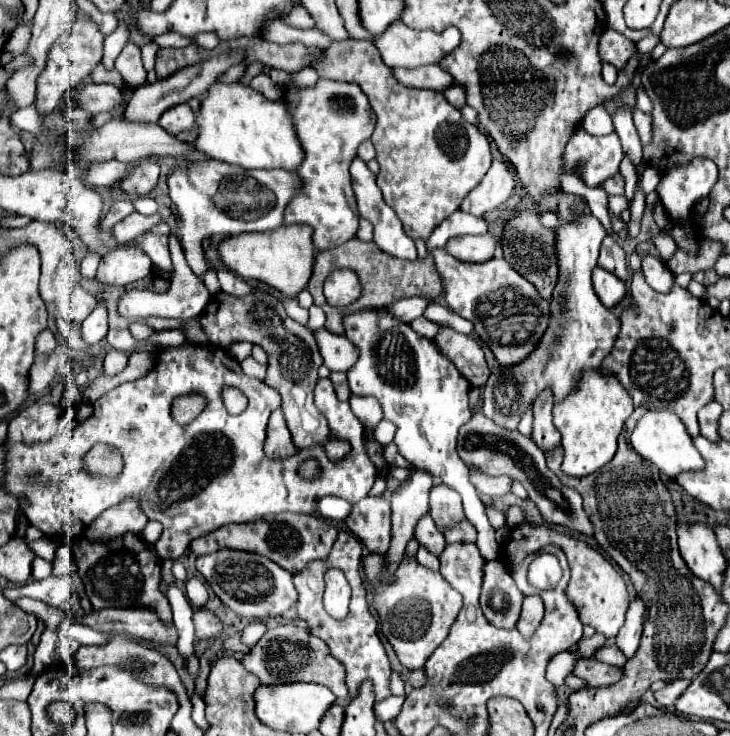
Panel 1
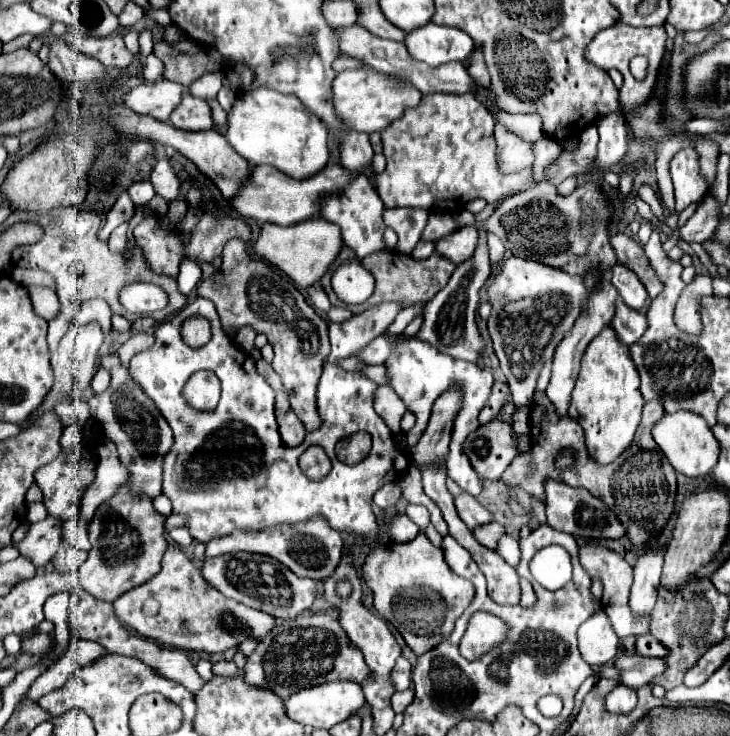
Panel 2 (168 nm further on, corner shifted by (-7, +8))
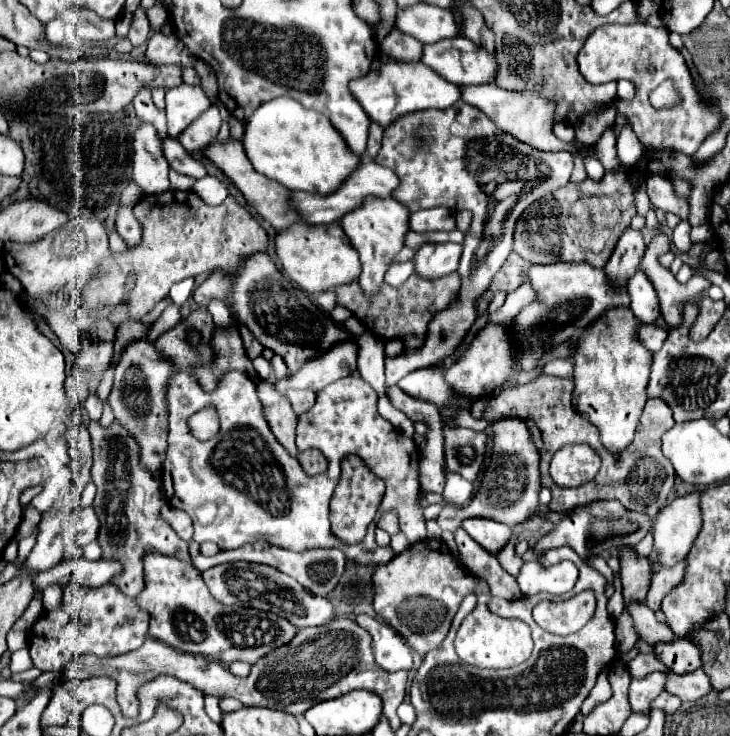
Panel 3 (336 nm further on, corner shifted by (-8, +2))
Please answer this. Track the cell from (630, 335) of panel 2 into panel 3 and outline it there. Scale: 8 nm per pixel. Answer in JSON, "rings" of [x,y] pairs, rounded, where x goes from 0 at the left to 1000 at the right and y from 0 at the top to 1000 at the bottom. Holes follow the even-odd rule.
{"rings":[[[874,439],[874,461],[888,477],[901,477],[910,466],[912,444],[901,444],[896,439]]]}

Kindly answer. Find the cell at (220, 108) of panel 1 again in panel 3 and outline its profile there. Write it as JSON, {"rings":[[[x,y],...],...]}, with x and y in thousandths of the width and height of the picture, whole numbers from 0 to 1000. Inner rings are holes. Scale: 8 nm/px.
{"rings":[[[381,132],[359,140],[334,170],[332,197],[353,235],[367,238],[397,260],[449,265],[460,260],[468,243],[474,243],[474,238],[479,238],[493,221],[493,213],[479,208],[449,159],[416,148],[397,132]]]}

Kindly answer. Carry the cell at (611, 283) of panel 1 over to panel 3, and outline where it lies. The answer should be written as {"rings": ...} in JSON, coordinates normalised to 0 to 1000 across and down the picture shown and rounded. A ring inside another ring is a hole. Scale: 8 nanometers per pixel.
{"rings":[[[871,368],[858,385],[858,398],[863,404],[863,420],[879,439],[893,439],[904,428],[904,414],[899,395],[879,368]]]}

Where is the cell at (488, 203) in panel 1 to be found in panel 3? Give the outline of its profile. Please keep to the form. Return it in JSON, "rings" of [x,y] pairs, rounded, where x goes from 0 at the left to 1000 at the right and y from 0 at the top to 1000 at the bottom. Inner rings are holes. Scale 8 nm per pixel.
{"rings":[[[636,115],[633,121],[633,137],[655,145],[663,151],[674,167],[685,175],[699,181],[704,189],[729,197],[737,205],[781,205],[789,208],[792,200],[786,194],[773,194],[756,181],[756,156],[759,143],[745,137],[734,124],[693,124],[679,115]]]}

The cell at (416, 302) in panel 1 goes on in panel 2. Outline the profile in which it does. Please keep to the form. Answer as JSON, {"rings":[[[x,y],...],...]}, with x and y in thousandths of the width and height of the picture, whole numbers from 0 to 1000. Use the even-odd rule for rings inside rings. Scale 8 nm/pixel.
{"rings":[[[525,412],[497,423],[495,428],[481,431],[478,436],[451,436],[453,480],[448,482],[448,493],[462,493],[467,488],[495,480],[503,466],[508,466],[525,452],[525,447],[541,433],[547,423],[549,417],[544,412]]]}

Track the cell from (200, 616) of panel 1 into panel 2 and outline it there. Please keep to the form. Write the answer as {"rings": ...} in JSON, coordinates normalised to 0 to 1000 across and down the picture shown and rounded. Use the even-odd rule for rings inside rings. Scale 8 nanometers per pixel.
{"rings":[[[242,740],[229,743],[221,776],[212,784],[166,808],[155,825],[160,838],[196,865],[273,887],[305,887],[330,876],[336,868],[360,868],[377,849],[377,838],[305,811],[295,798],[284,795],[264,757]]]}

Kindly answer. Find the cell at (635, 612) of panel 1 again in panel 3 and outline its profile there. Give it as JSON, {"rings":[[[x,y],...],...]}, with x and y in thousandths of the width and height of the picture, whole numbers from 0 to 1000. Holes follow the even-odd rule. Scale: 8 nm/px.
{"rings":[[[951,667],[945,673],[929,675],[918,689],[907,692],[899,702],[896,702],[896,749],[888,757],[890,762],[890,779],[901,779],[907,770],[921,770],[923,765],[934,762],[937,754],[945,749],[953,724],[962,716],[962,702],[959,702],[959,689],[956,689],[956,675],[959,670]]]}

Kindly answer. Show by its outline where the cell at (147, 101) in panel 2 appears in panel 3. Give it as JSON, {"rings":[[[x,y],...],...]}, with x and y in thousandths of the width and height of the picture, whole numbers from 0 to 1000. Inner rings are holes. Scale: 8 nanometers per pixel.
{"rings":[[[249,113],[247,118],[230,121],[227,126],[227,159],[230,159],[230,178],[236,186],[258,173],[277,151],[288,145],[285,132],[274,118],[263,118]]]}

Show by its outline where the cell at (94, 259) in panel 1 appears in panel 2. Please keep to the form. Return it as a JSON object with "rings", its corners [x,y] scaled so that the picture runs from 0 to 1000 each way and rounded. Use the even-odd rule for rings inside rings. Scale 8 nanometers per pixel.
{"rings":[[[166,262],[166,268],[158,273],[158,279],[147,289],[147,300],[144,300],[144,308],[136,314],[136,325],[147,327],[147,322],[151,321],[152,314],[158,308],[163,308],[166,303],[177,303],[182,298],[182,292],[185,292],[182,273],[177,270],[174,262]]]}

